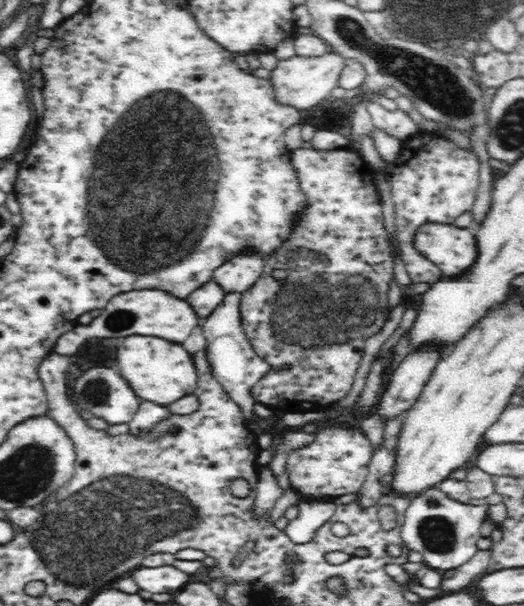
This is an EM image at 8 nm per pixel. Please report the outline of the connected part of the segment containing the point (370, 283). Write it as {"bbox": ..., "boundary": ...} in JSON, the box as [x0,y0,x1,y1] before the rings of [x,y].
{"bbox":[241,148,394,413],"boundary":[[[298,148],[292,150],[290,162],[296,171],[295,181],[302,205],[291,215],[287,237],[265,257],[263,274],[254,285],[242,291],[241,326],[257,357],[274,368],[285,364],[293,366],[287,372],[270,373],[254,385],[251,390],[254,401],[273,411],[286,411],[288,407],[288,413],[298,413],[328,407],[350,392],[364,355],[365,345],[362,343],[378,333],[389,317],[388,289],[393,279],[394,262],[384,228],[382,206],[373,184],[374,172],[359,151],[316,152],[312,148]]]}

